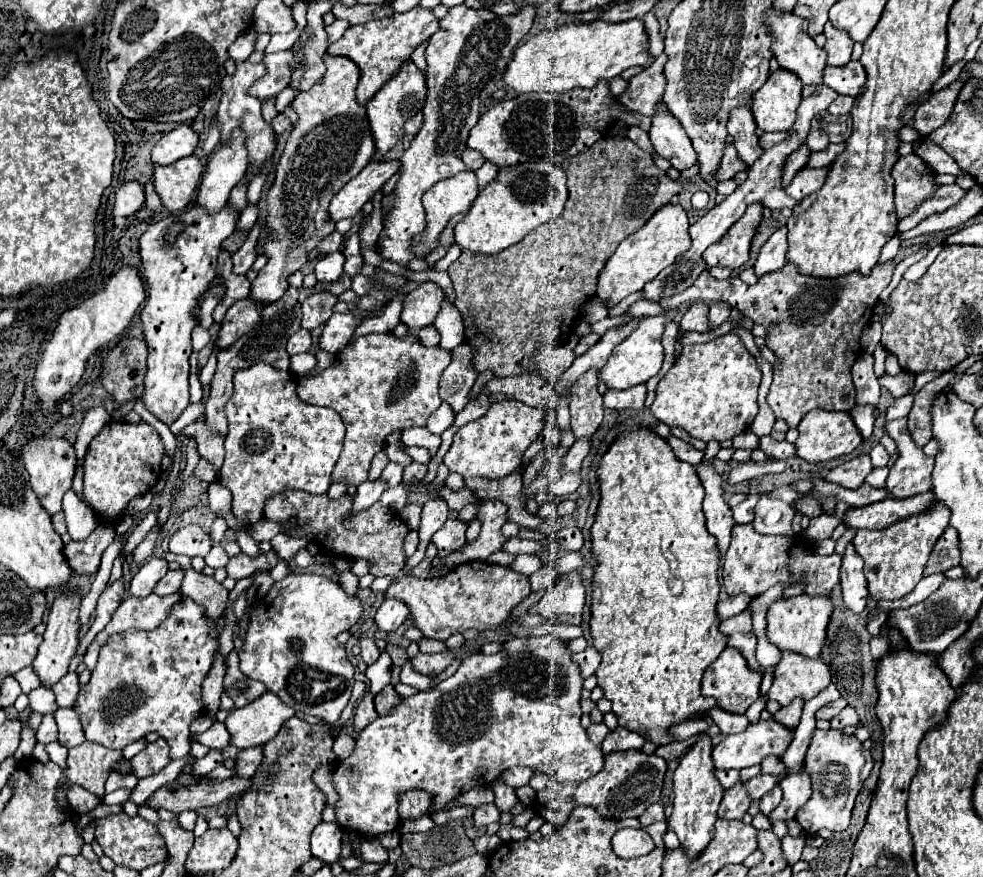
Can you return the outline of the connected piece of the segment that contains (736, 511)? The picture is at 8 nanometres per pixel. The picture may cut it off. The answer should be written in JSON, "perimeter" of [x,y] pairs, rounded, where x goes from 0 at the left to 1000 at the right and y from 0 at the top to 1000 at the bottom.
{"perimeter":[[[764,563],[760,570],[756,570],[754,575],[750,575],[750,577],[744,579],[748,597],[762,597],[762,595],[766,595],[766,579],[772,572],[774,566],[776,563]]]}

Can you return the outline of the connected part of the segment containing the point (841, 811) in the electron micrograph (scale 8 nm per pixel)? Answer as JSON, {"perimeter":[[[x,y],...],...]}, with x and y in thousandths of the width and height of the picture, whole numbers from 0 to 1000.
{"perimeter":[[[829,830],[817,871],[817,878],[825,887],[827,905],[821,912],[821,917],[811,926],[811,937],[817,942],[817,946],[823,951],[829,951],[833,944],[843,944],[849,949],[860,946],[866,935],[870,908],[878,899],[878,892],[882,889],[886,876],[888,876],[886,857],[880,855],[870,839],[860,842],[856,832]]]}

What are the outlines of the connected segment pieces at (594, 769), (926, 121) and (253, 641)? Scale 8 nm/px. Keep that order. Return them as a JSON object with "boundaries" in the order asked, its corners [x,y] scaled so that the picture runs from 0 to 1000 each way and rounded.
{"boundaries":[[[[536,725],[536,727],[520,727],[516,732],[512,732],[512,739],[510,743],[502,746],[499,753],[502,757],[497,759],[497,748],[493,746],[483,746],[483,750],[475,750],[469,755],[467,764],[447,778],[440,787],[432,787],[432,789],[424,789],[420,794],[414,794],[414,796],[408,796],[406,803],[402,803],[402,807],[392,814],[392,816],[386,816],[384,821],[379,821],[363,842],[361,842],[361,853],[357,857],[355,864],[351,867],[343,867],[339,871],[339,899],[341,903],[345,905],[345,912],[341,917],[341,933],[343,933],[343,940],[349,944],[349,946],[359,946],[361,951],[365,951],[367,956],[384,956],[386,951],[394,951],[394,949],[400,949],[404,942],[406,942],[406,910],[410,903],[416,903],[416,901],[430,901],[430,903],[436,903],[440,905],[438,910],[438,921],[440,926],[447,926],[447,924],[453,924],[455,917],[459,917],[461,912],[465,912],[469,905],[477,903],[479,899],[491,899],[491,896],[497,896],[499,892],[508,889],[510,883],[518,876],[524,876],[524,873],[538,873],[542,876],[544,880],[552,880],[556,883],[561,889],[565,892],[591,892],[591,889],[597,889],[601,887],[603,883],[607,883],[611,876],[613,876],[613,857],[611,857],[611,851],[605,851],[597,837],[595,837],[595,830],[591,828],[591,787],[593,787],[593,773],[591,773],[591,764],[587,759],[587,755],[581,753],[581,741],[577,737],[575,730],[571,727],[565,727],[565,725]]],[[[974,89],[969,96],[965,96],[963,100],[957,100],[955,105],[949,105],[933,125],[931,130],[931,148],[937,151],[937,155],[947,153],[951,146],[959,144],[959,139],[965,135],[965,130],[969,128],[969,116],[974,114],[974,107],[978,103],[982,94],[978,94],[978,89]]],[[[294,655],[290,661],[280,664],[278,670],[257,689],[249,737],[243,743],[243,762],[253,773],[268,778],[274,789],[282,791],[302,812],[325,816],[335,828],[339,828],[353,805],[361,780],[359,757],[355,755],[351,739],[341,730],[341,725],[349,718],[355,718],[365,707],[365,702],[367,686],[353,680],[343,664],[322,655]]]]}

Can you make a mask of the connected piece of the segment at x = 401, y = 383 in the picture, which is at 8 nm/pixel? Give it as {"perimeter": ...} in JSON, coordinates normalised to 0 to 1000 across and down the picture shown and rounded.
{"perimeter":[[[373,381],[363,385],[341,413],[320,431],[306,431],[302,449],[312,461],[333,463],[347,472],[353,497],[347,525],[337,540],[337,550],[365,554],[373,547],[379,520],[390,513],[392,499],[402,490],[432,486],[434,477],[449,463],[447,431],[459,413],[459,399],[430,395],[422,381],[410,385],[394,381]]]}

